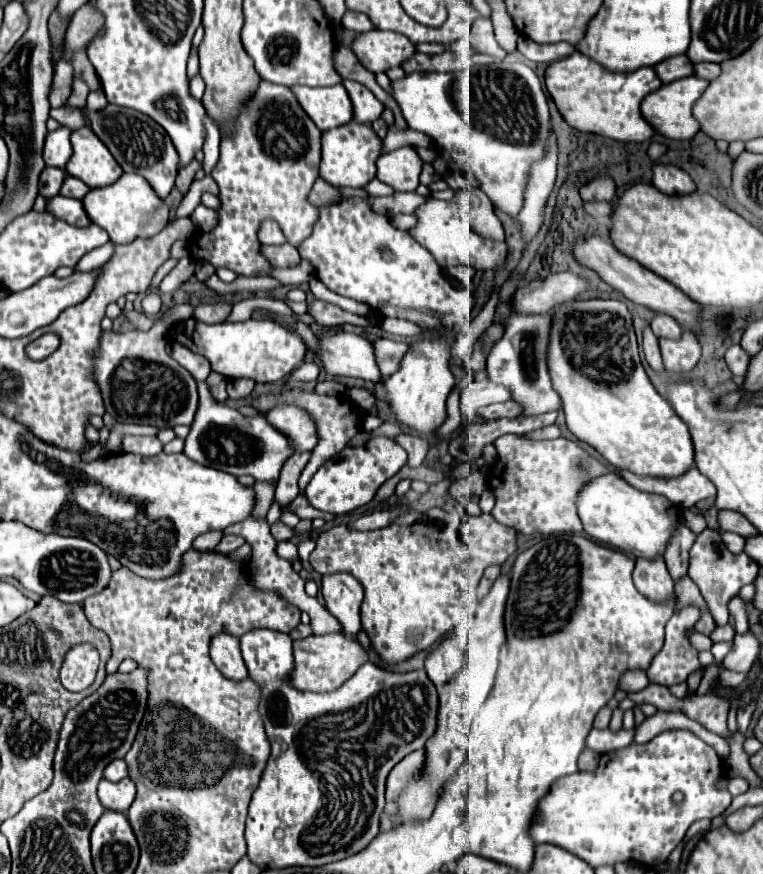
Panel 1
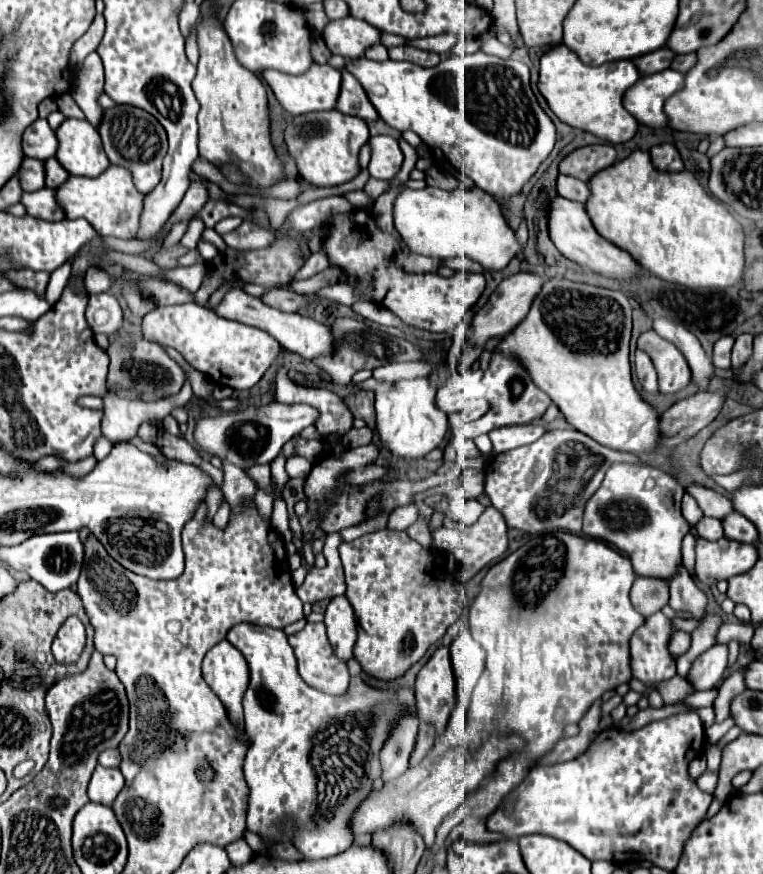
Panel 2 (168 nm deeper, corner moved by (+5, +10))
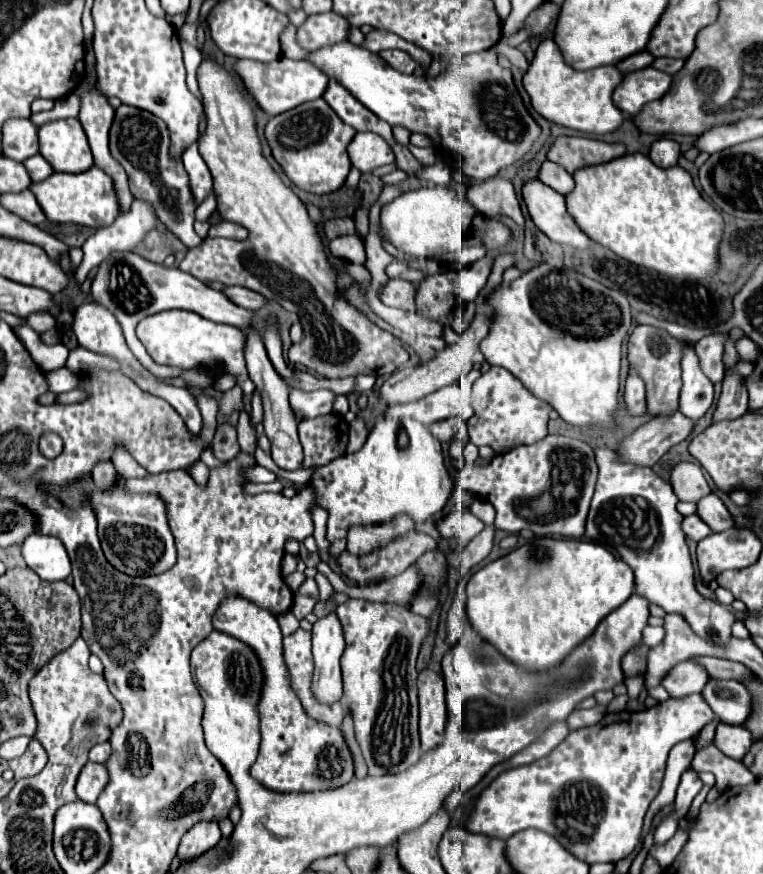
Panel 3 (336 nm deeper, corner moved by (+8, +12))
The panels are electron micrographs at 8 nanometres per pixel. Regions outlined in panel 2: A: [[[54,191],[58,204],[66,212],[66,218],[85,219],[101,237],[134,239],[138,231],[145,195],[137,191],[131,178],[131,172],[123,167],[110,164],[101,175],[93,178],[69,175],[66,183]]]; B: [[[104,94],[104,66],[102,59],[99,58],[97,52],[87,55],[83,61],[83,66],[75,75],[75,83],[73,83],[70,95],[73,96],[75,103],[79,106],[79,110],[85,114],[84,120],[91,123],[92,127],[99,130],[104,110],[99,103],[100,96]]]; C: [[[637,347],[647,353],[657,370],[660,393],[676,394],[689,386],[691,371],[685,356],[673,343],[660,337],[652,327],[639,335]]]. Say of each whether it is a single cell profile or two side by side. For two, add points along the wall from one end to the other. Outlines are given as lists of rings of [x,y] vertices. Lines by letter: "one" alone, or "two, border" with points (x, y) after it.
A: one
B: one
C: one

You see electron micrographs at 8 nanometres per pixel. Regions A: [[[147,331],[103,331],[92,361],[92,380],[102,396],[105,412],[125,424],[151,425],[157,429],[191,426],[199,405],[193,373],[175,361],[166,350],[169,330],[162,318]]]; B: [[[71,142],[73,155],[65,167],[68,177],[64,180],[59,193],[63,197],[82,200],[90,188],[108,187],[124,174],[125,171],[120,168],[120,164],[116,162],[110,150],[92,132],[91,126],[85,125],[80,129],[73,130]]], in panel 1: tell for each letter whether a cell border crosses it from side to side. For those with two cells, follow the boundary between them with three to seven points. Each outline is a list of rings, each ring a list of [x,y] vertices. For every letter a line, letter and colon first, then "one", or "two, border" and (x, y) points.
A: one
B: two, border (68, 174), (80, 178), (91, 187)

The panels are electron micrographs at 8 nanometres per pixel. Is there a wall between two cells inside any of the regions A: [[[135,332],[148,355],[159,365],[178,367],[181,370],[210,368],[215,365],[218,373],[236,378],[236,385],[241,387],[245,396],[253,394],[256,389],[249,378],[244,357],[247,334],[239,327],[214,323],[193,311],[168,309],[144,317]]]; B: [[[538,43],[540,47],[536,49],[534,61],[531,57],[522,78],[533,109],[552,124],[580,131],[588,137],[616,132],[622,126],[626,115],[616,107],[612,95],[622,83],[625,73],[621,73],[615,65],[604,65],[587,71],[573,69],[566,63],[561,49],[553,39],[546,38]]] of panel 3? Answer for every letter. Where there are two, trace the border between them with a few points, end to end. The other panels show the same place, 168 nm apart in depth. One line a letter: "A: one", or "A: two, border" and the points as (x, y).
A: one
B: one

